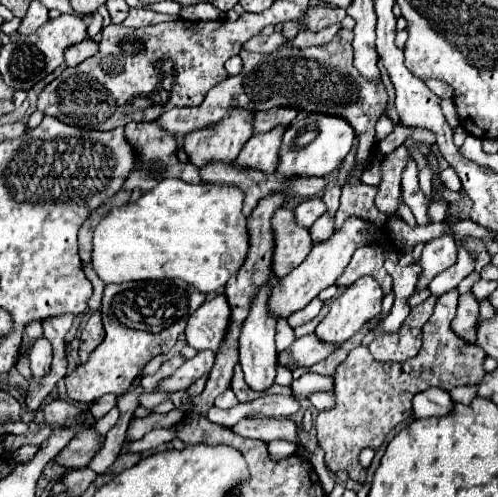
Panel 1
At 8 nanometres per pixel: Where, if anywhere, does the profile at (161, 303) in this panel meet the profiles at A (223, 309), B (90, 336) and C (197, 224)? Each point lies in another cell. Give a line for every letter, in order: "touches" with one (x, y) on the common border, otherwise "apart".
A: touches (190, 315)
B: touches (103, 338)
C: touches (162, 279)

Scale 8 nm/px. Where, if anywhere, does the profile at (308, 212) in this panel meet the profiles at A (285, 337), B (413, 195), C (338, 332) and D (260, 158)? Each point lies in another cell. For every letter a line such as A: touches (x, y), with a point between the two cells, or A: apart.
A: apart
B: apart
C: apart
D: apart

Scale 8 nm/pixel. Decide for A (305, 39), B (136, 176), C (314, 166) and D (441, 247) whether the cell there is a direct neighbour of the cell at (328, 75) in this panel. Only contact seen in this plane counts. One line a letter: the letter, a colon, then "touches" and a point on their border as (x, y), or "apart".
A: touches (313, 46)
B: touches (162, 129)
C: touches (335, 114)
D: apart

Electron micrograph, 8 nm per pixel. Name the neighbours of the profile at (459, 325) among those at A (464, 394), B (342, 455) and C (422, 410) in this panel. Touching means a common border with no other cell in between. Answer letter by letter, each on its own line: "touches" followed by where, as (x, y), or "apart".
A: apart
B: touches (453, 330)
C: apart

